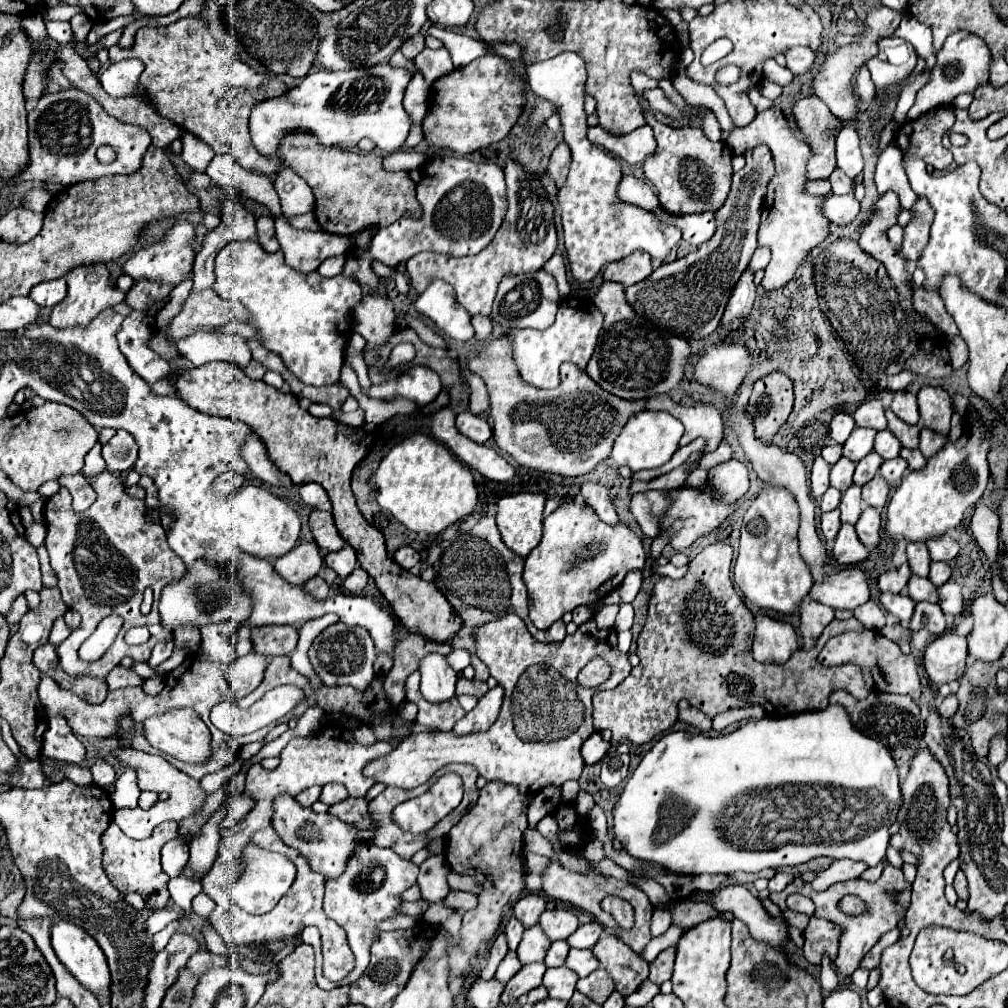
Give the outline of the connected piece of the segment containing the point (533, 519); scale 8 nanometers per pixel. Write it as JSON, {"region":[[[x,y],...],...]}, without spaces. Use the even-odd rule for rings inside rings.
{"region":[[[542,493],[508,495],[496,503],[498,531],[512,553],[526,557],[540,543],[544,503]]]}

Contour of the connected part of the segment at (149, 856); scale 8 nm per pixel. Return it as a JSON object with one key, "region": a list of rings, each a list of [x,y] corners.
{"region":[[[164,821],[160,823],[152,835],[144,841],[132,841],[128,839],[116,823],[110,823],[108,829],[102,833],[102,867],[108,875],[108,879],[114,883],[114,887],[118,891],[122,891],[122,895],[128,895],[128,893],[138,893],[142,895],[142,899],[146,901],[146,907],[148,909],[164,909],[168,899],[170,899],[170,893],[166,889],[166,883],[168,883],[168,875],[164,873],[162,865],[160,865],[160,849],[164,843],[172,841],[180,837],[180,825],[178,821]]]}

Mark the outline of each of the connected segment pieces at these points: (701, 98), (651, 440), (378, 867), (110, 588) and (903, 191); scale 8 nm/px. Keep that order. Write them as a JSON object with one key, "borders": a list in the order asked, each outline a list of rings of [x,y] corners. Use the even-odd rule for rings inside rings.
{"borders":[[[[682,69],[674,71],[674,81],[672,81],[672,83],[674,83],[676,91],[686,99],[686,103],[710,107],[710,109],[714,111],[714,115],[716,115],[722,131],[732,131],[732,129],[736,129],[734,121],[732,121],[730,115],[726,113],[724,101],[714,93],[714,89],[712,89],[710,85],[702,85],[702,83],[696,83],[696,81],[688,79]]],[[[640,411],[630,417],[620,437],[614,443],[612,459],[616,465],[626,465],[632,471],[640,469],[656,469],[662,467],[680,445],[680,437],[684,435],[684,427],[678,419],[666,415],[664,411]]],[[[360,847],[350,857],[350,863],[348,863],[346,871],[338,879],[326,879],[324,911],[342,929],[346,929],[348,945],[350,945],[350,949],[354,953],[356,965],[350,971],[350,975],[344,977],[342,981],[338,981],[338,983],[328,981],[322,975],[322,949],[320,949],[318,929],[316,927],[306,927],[302,931],[302,935],[300,935],[300,939],[302,939],[302,943],[312,945],[314,951],[316,951],[316,983],[318,983],[320,989],[330,991],[330,989],[340,987],[340,985],[350,985],[350,983],[354,983],[362,975],[362,971],[366,969],[366,965],[370,961],[370,947],[376,941],[376,937],[380,935],[378,923],[400,913],[402,893],[416,883],[416,877],[418,877],[418,865],[398,857],[394,851],[380,849],[380,847]]],[[[104,471],[96,477],[92,477],[90,485],[94,485],[94,491],[98,493],[98,497],[84,513],[72,511],[70,493],[66,487],[60,487],[60,491],[46,501],[44,521],[46,521],[46,529],[48,529],[46,549],[50,553],[50,565],[58,577],[58,589],[62,593],[62,601],[70,609],[76,609],[82,615],[80,627],[74,633],[70,633],[70,637],[56,647],[60,667],[72,677],[92,675],[92,677],[98,677],[104,681],[106,675],[124,657],[147,661],[150,651],[154,649],[154,643],[168,641],[172,637],[160,621],[158,601],[160,601],[160,593],[166,585],[174,583],[176,579],[180,581],[186,575],[186,567],[184,567],[182,559],[178,559],[178,555],[174,555],[174,551],[170,551],[166,547],[166,533],[164,533],[162,525],[148,523],[144,519],[144,509],[146,509],[144,501],[128,497],[124,493],[122,481],[116,475]],[[72,571],[78,571],[76,587],[72,583]],[[144,587],[154,589],[154,607],[148,615],[140,613]],[[112,613],[116,613],[124,619],[120,637],[114,641],[114,645],[102,659],[98,659],[94,663],[80,661],[78,649],[81,644],[94,633],[96,625],[106,615],[112,615]],[[132,627],[148,627],[150,629],[148,643],[138,645],[138,647],[128,645],[124,641],[124,633]]],[[[890,145],[878,159],[880,163],[876,165],[876,187],[878,193],[886,193],[886,191],[896,191],[900,197],[900,203],[904,209],[912,209],[918,201],[918,195],[912,191],[904,165],[902,165],[902,153],[898,151],[896,145]]]]}

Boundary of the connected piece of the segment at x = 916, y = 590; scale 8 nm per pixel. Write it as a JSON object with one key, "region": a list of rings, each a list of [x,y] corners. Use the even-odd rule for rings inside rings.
{"region":[[[912,575],[910,577],[910,583],[906,587],[906,593],[908,597],[912,597],[916,603],[918,601],[930,601],[930,603],[938,603],[938,589],[930,583],[930,579],[924,579],[924,577],[916,577]]]}

